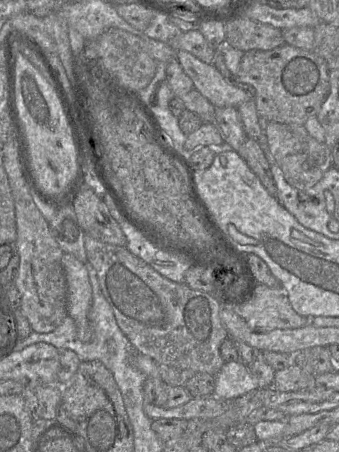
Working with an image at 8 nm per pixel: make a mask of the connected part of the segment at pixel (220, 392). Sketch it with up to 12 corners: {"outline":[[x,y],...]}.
{"outline":[[241,361],[225,362],[214,396],[233,400],[257,389]]}

